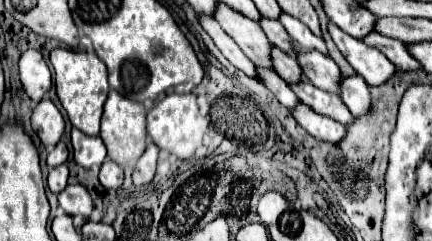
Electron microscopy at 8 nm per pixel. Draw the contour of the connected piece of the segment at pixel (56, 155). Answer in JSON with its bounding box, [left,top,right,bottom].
[47,141,67,169]

